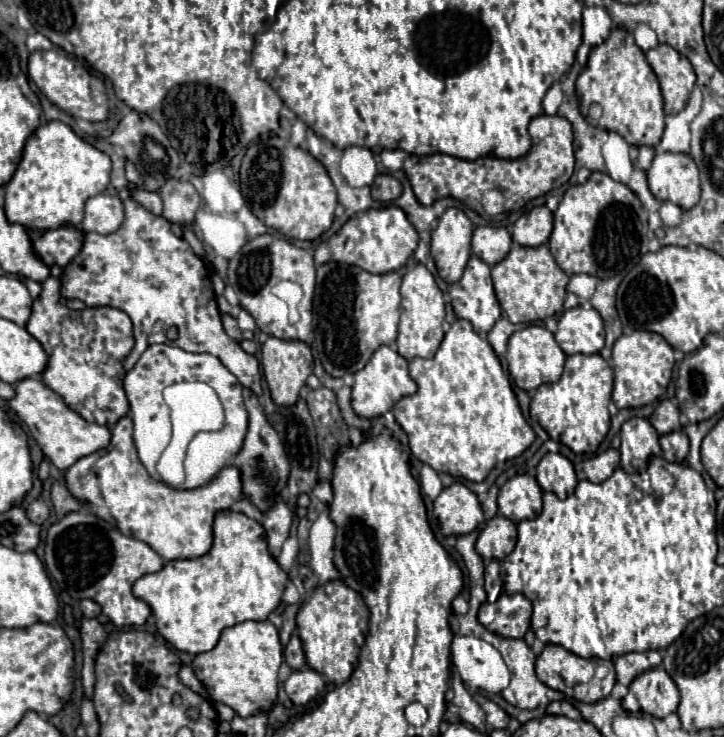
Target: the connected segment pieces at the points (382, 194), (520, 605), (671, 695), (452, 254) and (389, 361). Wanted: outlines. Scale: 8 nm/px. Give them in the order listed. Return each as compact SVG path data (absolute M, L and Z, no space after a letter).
M378 174L372 184L372 196L378 202L392 202L402 194L402 184L390 174Z
M506 594L494 602L484 602L478 612L478 620L494 634L504 638L522 638L530 628L532 604L522 594Z
M658 666L650 668L650 672L644 672L630 684L630 692L622 700L622 706L628 712L638 712L642 708L642 712L664 718L676 712L678 702L680 702L678 686L674 684L674 680L670 680L668 672L662 666Z
M448 208L440 218L438 226L432 231L430 253L438 276L452 284L462 278L464 266L470 258L470 238L472 238L472 222L460 208Z
M380 346L368 364L354 374L354 386L352 386L352 408L362 418L374 418L386 414L402 396L414 394L416 382L412 380L408 372L408 360L400 356L392 346Z

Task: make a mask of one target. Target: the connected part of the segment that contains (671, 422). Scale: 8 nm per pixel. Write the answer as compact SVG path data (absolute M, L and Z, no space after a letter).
M662 400L654 414L650 416L650 422L652 426L656 428L658 434L666 434L666 432L672 432L672 430L680 430L680 408L674 400Z

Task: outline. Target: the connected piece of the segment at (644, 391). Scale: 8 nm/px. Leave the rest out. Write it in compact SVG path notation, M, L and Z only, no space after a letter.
M634 330L632 334L620 336L614 342L610 364L614 370L614 404L618 408L640 408L652 404L666 392L674 368L674 348L654 332Z

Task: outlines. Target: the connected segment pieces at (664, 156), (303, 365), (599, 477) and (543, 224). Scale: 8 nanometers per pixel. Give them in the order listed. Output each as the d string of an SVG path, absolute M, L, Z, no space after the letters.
M658 152L648 170L650 190L660 200L670 200L682 210L692 208L700 200L698 166L690 154Z
M270 336L262 344L262 370L272 394L272 400L282 406L292 406L298 400L300 388L306 384L306 378L312 374L312 350L306 342L300 340L280 340Z
M608 448L592 458L586 458L576 464L578 480L590 480L590 482L604 482L612 476L612 472L620 466L620 452L614 448Z
M536 206L522 214L512 226L512 240L520 246L542 246L552 232L552 212L546 206Z

